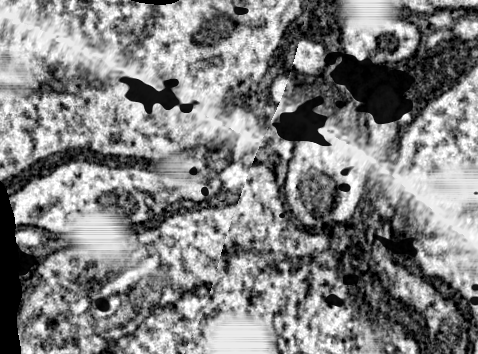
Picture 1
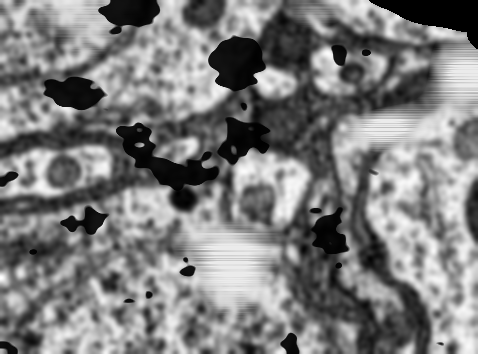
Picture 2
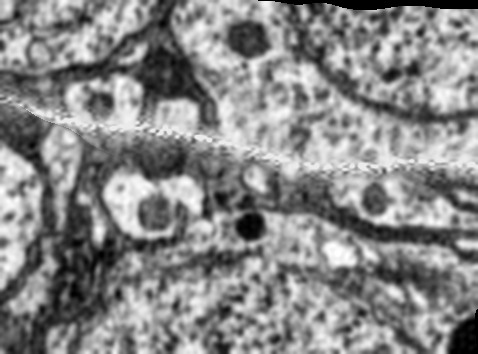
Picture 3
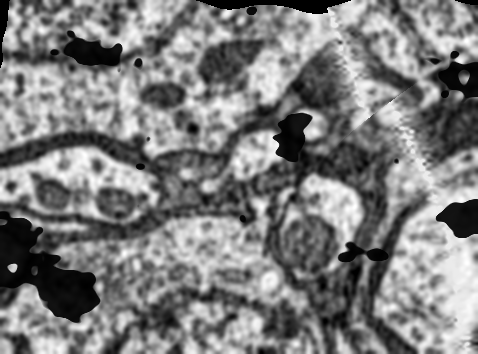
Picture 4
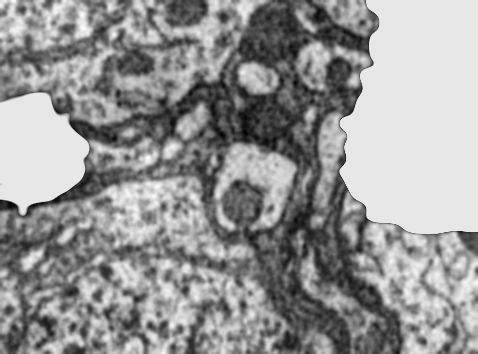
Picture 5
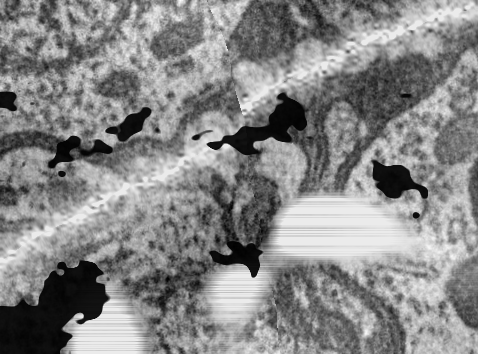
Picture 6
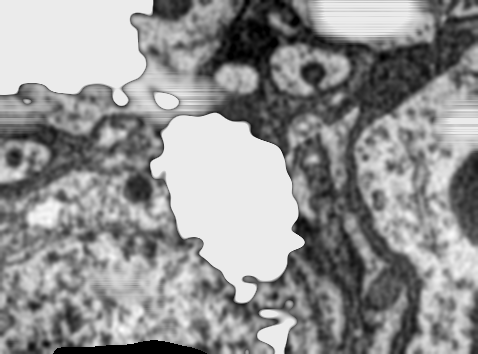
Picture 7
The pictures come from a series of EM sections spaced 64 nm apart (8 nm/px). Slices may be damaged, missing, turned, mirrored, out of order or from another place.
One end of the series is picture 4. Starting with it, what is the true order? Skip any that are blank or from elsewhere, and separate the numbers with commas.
4, 6, 1, 5, 2, 3, 7

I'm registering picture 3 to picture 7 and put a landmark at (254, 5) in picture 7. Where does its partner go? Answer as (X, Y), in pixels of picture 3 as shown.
(161, 37)

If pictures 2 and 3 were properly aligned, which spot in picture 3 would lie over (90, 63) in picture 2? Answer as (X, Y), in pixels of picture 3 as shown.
(364, 95)

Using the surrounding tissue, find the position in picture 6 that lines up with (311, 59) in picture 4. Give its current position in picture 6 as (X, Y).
(243, 8)

